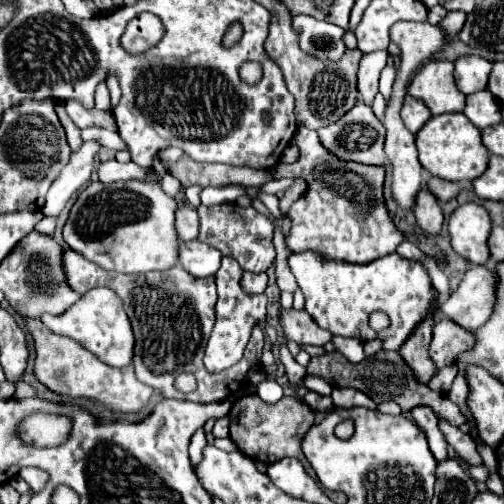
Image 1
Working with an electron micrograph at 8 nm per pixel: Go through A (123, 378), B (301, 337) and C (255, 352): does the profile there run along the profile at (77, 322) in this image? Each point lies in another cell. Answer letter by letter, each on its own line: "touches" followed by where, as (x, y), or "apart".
A: touches (84, 347)
B: apart
C: touches (125, 312)

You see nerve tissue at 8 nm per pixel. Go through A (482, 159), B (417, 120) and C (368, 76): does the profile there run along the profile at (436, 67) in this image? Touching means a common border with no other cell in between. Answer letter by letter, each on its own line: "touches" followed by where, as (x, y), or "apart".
A: touches (447, 112)
B: touches (422, 101)
C: apart

